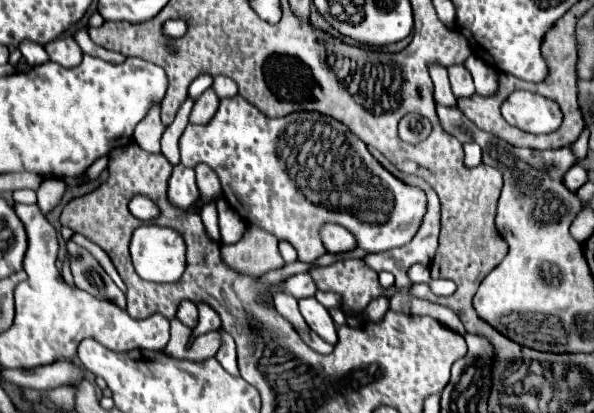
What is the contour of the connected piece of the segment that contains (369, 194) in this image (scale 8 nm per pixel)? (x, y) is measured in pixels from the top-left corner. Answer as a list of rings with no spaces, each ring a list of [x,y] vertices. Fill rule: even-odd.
[[[242,96],[226,98],[208,124],[186,126],[186,132],[180,138],[180,156],[182,164],[188,168],[194,168],[196,164],[210,166],[220,178],[226,202],[242,220],[270,232],[280,242],[290,242],[298,252],[298,260],[308,264],[326,254],[320,240],[320,228],[326,224],[334,222],[348,228],[356,238],[356,246],[366,252],[384,252],[408,244],[426,212],[426,196],[420,188],[396,180],[376,162],[358,136],[338,120],[318,112],[292,112],[290,116],[268,118]]]

